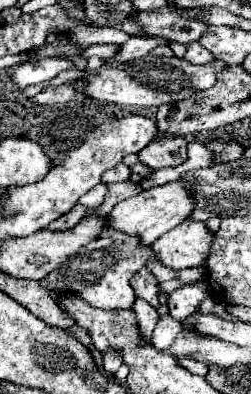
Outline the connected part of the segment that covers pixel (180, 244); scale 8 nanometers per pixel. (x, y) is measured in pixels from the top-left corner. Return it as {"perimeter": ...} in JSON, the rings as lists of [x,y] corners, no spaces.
{"perimeter":[[[183,220],[181,226],[175,226],[151,244],[151,250],[159,262],[173,270],[201,266],[209,256],[209,248],[211,234],[207,226],[193,220]]]}

